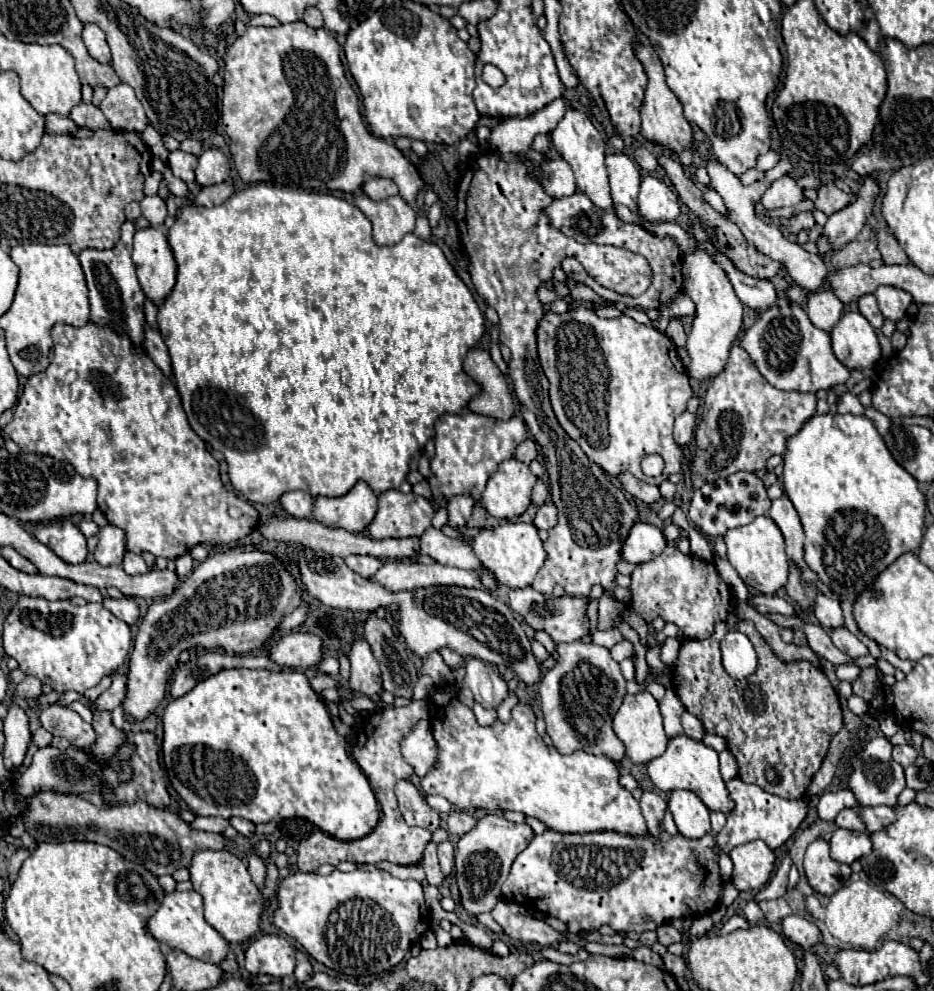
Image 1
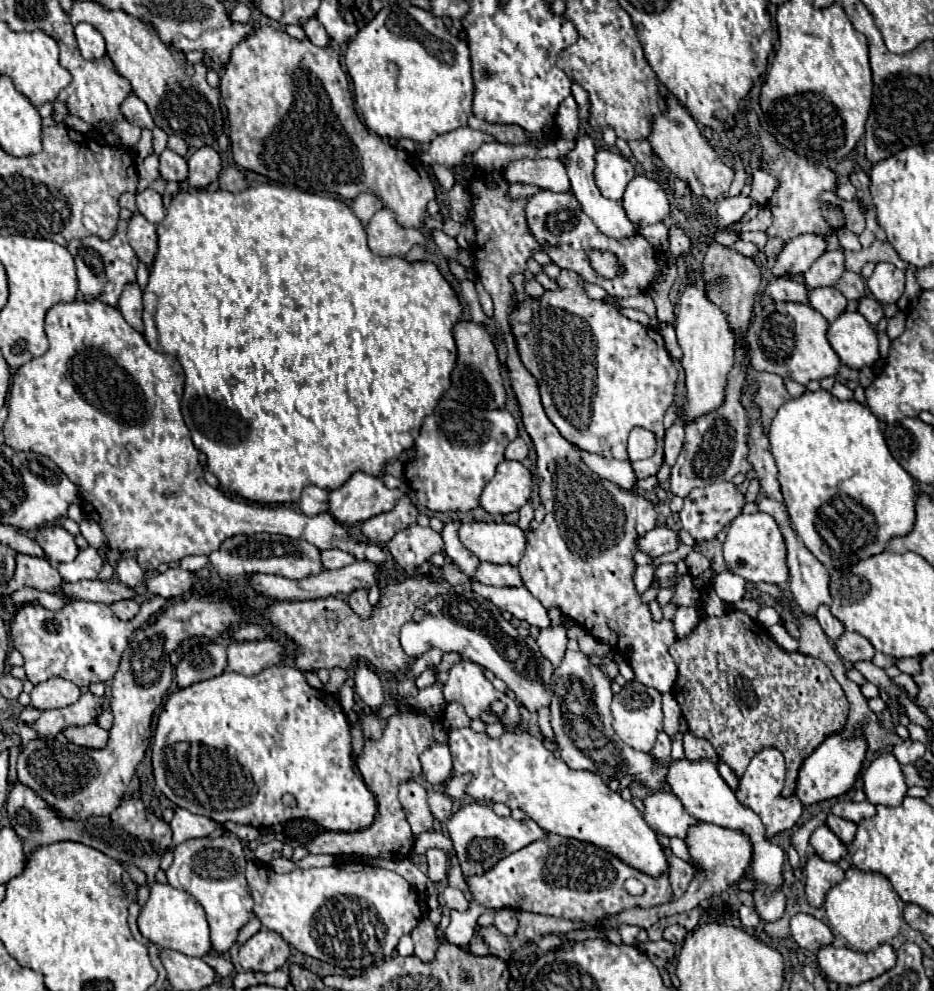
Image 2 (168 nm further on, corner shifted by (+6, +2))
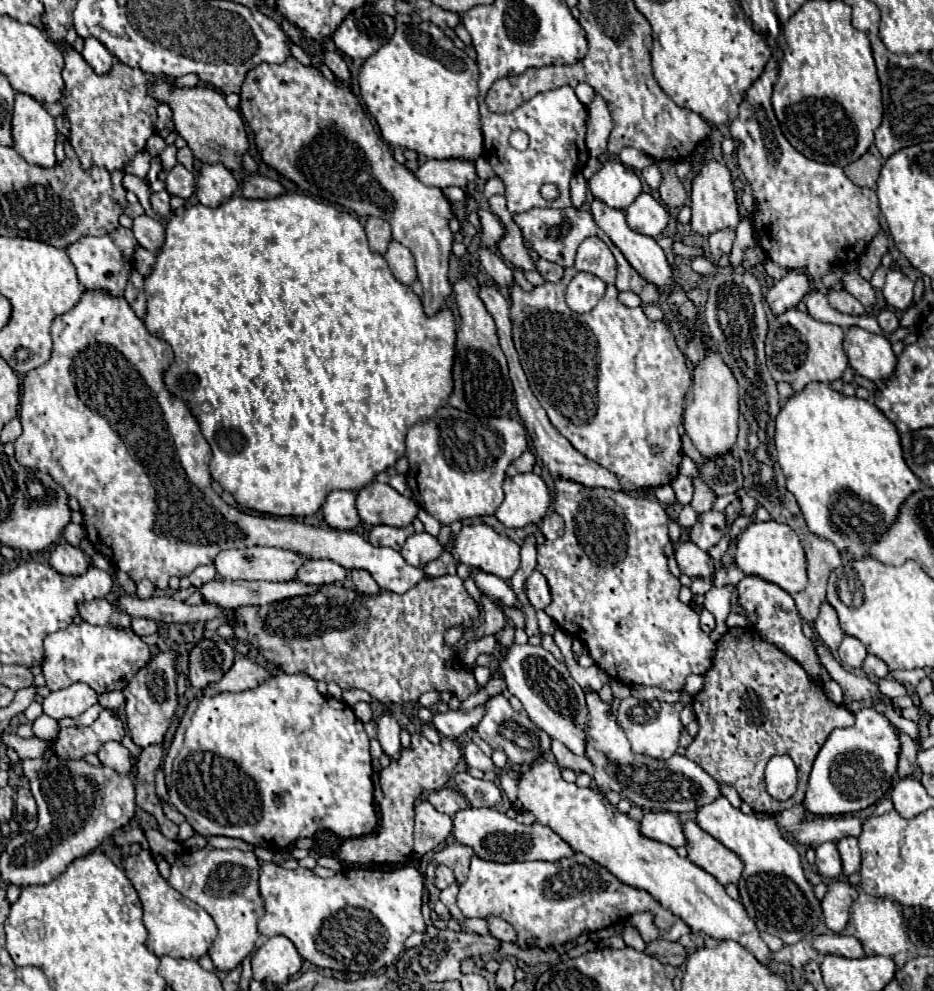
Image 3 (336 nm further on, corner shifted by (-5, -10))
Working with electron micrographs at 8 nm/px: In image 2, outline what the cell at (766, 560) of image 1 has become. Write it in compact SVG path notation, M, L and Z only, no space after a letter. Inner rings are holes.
M741 514L731 522L727 538L723 542L725 562L733 568L733 572L751 582L767 582L785 586L789 580L789 570L785 564L785 542L779 532L779 526L769 514Z

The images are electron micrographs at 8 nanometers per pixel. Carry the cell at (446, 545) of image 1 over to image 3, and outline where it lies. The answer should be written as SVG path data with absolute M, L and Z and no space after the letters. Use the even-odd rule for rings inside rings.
M422 532L422 534L412 534L400 554L404 556L404 560L412 566L424 566L426 562L438 558L442 554L442 546L438 544L438 540L434 536L430 536L428 532Z

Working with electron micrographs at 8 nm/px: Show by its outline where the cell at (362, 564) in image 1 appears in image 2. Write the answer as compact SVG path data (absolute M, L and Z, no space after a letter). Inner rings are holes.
M331 548L331 550L323 550L321 552L321 560L325 564L325 568L343 568L343 566L349 566L353 564L357 558L351 554L351 552L343 552L339 548Z

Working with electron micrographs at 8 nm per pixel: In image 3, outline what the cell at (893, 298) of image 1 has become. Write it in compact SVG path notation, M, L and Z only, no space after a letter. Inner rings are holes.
M888 270L882 294L890 306L898 310L906 310L912 304L914 282L900 270Z

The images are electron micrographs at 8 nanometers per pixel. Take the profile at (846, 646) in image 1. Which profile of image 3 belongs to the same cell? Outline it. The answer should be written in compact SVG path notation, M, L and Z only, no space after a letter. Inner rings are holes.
M868 656L868 658L864 660L864 668L862 668L862 670L868 674L868 678L886 678L886 676L890 674L888 664L882 662L882 660L876 658L876 656Z

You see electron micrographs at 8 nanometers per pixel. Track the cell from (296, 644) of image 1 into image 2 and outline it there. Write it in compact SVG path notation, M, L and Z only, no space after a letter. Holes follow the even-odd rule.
M271 638L257 640L257 642L233 642L227 648L231 672L241 672L245 676L257 674L269 666L275 666L283 660L285 648Z

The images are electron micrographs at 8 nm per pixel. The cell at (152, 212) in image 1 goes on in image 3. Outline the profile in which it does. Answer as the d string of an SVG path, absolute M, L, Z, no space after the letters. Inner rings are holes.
M162 190L162 192L152 192L150 204L152 204L154 212L166 216L166 214L170 212L170 194L168 194L166 190Z

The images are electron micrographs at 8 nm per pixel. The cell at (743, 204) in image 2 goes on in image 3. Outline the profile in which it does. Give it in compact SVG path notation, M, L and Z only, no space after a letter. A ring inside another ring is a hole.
M720 230L708 238L708 248L710 248L710 260L718 262L720 256L730 254L730 248L734 244L734 232L732 230Z

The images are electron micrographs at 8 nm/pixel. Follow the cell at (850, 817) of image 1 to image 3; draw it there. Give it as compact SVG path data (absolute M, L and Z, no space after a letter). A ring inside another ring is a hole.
M844 838L836 842L840 858L842 858L842 872L844 876L850 876L860 870L860 850L858 850L858 840L856 838Z

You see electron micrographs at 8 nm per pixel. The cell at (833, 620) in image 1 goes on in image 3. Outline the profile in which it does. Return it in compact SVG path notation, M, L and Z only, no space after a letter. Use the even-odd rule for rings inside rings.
M844 636L842 640L842 646L838 650L838 656L840 656L840 662L844 666L850 666L850 668L862 668L868 652L864 648L864 644L860 644L860 640L852 638L852 636Z

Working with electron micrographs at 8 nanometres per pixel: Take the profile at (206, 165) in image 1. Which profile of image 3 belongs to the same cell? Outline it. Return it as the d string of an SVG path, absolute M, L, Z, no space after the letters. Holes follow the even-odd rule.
M204 164L198 172L196 190L204 206L218 208L238 190L238 182L224 164Z

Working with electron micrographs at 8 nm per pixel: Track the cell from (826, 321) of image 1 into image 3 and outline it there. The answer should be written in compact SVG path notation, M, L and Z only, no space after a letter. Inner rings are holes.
M830 290L828 300L830 300L832 308L836 308L844 314L856 314L858 316L858 314L866 312L866 308L852 294L848 294L846 290Z

